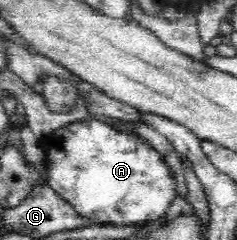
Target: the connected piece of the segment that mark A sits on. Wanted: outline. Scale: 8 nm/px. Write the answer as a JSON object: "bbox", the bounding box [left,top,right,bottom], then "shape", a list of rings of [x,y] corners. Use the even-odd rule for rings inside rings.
{"bbox":[40,120,174,223],"shape":[[[99,120],[71,122],[42,134],[40,145],[45,153],[46,182],[87,219],[101,223],[143,223],[164,215],[174,198],[174,182],[169,167],[146,140],[135,134],[118,132]]]}

